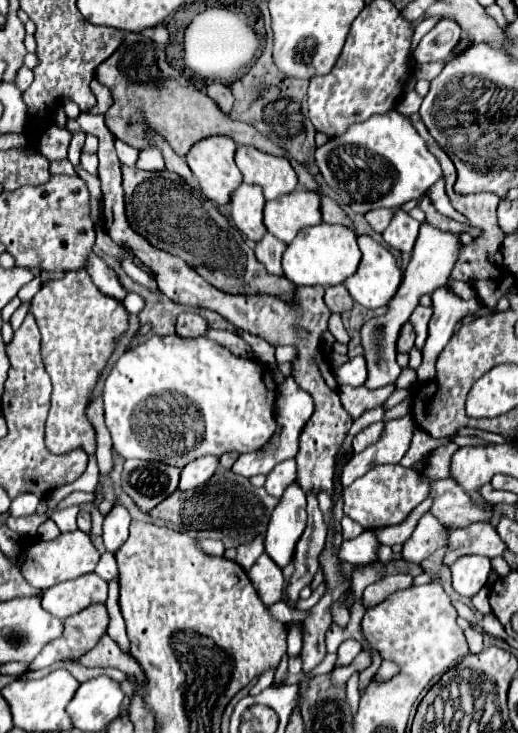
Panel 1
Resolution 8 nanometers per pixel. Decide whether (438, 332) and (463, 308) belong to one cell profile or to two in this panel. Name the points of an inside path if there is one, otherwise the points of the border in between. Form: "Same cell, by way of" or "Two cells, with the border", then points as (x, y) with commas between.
Same cell, by way of (445, 316)

